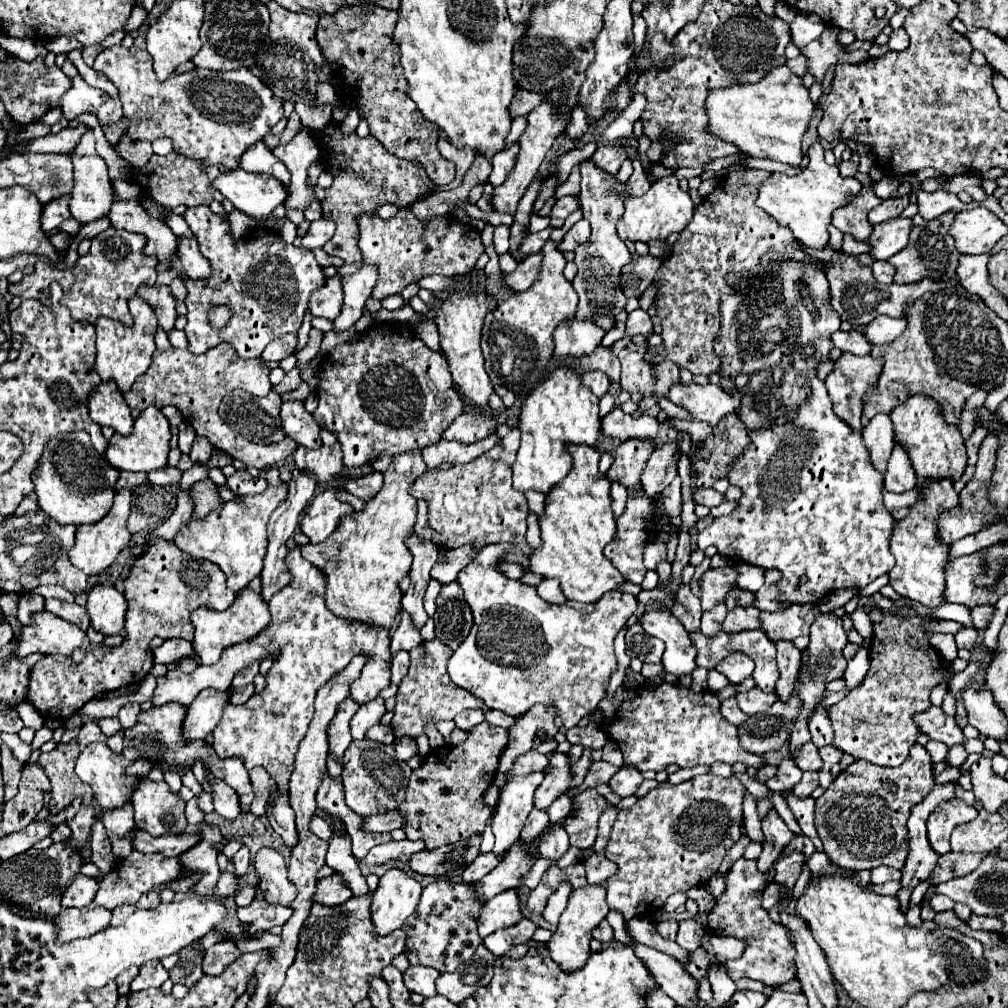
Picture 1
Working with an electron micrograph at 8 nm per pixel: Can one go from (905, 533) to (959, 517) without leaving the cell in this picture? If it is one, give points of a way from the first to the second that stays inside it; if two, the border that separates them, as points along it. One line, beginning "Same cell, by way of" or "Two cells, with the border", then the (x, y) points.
Two cells, with the border (951, 544), (944, 542), (943, 539), (940, 538), (937, 519), (940, 518), (940, 514), (943, 514), (945, 511), (959, 507), (959, 493)

